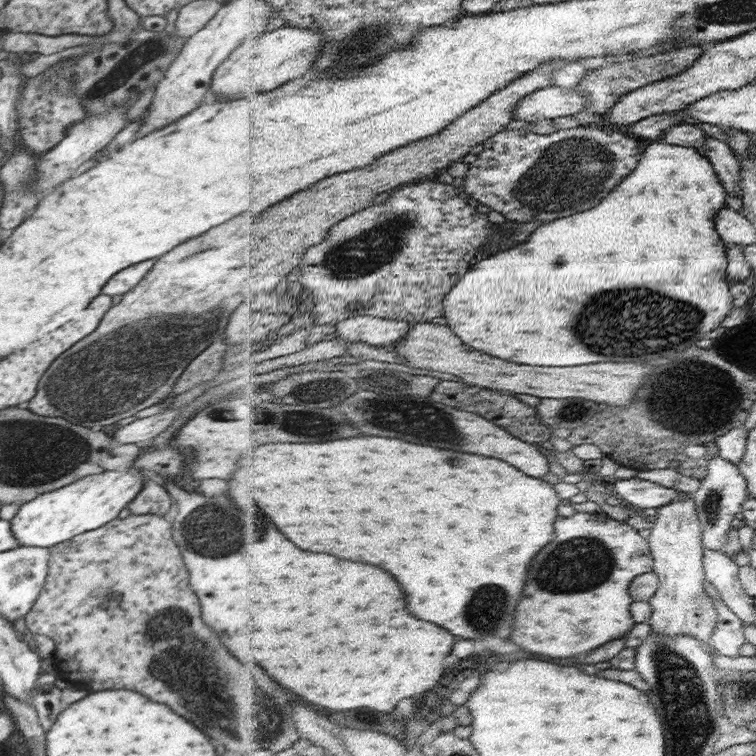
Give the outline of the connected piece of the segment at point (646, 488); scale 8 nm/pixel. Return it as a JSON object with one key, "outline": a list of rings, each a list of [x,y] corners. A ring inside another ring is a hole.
{"outline":[[[638,477],[620,479],[613,485],[612,490],[618,492],[633,510],[638,511],[645,508],[660,508],[680,497],[692,497],[692,494],[681,492],[679,486],[667,488]]]}

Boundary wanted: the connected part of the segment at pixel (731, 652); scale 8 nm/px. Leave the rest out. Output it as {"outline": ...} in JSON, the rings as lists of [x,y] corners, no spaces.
{"outline":[[[719,596],[713,601],[718,620],[712,631],[710,647],[722,656],[739,656],[740,647],[746,642],[743,622]]]}

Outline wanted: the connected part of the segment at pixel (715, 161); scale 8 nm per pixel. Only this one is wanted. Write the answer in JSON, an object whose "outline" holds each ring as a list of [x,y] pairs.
{"outline":[[[713,137],[708,138],[706,150],[706,157],[715,167],[727,194],[736,194],[741,198],[739,162],[732,154],[728,143]]]}

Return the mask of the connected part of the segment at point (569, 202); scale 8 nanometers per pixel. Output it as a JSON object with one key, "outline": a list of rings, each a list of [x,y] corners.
{"outline":[[[603,123],[580,125],[572,130],[559,130],[550,134],[534,132],[530,127],[504,129],[483,144],[483,152],[470,164],[463,189],[480,203],[490,206],[510,220],[552,222],[562,216],[574,216],[598,206],[639,168],[644,153],[638,141],[635,136],[616,132],[613,126]]]}

